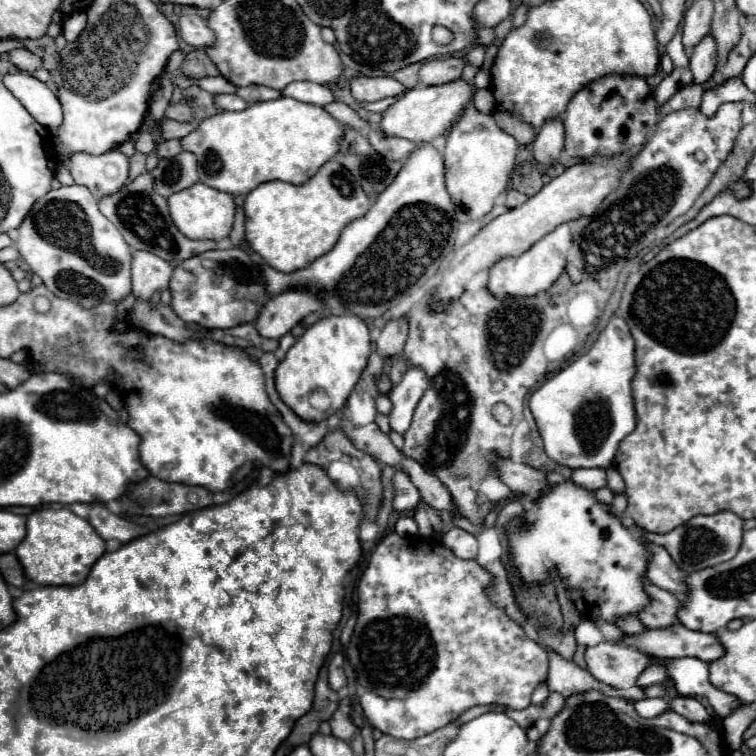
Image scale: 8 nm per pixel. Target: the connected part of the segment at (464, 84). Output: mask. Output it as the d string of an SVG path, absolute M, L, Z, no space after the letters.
M479 69L475 79L469 83L465 79L455 79L443 85L427 85L427 87L413 87L405 91L387 111L381 121L381 129L387 135L401 135L403 139L409 139L413 143L429 143L437 137L445 135L445 131L457 121L461 111L471 103L475 89L488 88L491 85L491 76Z

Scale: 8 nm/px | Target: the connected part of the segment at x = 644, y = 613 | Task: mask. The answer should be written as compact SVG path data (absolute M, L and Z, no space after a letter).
M645 583L643 585L645 593L649 595L649 605L643 607L637 617L639 621L645 625L645 627L669 627L673 623L677 623L677 603L681 603L673 593L657 587L657 585L651 585L651 583Z

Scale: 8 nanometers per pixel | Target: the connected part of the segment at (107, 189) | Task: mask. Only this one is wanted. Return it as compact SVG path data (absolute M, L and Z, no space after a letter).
M117 151L103 155L73 153L69 157L69 171L77 185L89 187L89 191L93 191L93 195L99 199L103 195L119 191L125 185L129 159Z

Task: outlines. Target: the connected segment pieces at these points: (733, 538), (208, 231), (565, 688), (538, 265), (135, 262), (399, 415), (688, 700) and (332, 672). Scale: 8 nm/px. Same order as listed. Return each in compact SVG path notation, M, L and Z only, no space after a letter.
M721 511L715 515L697 515L685 525L675 527L669 533L645 533L645 539L663 545L671 559L677 563L677 567L683 573L689 571L699 571L705 567L713 567L713 563L723 563L725 559L731 559L737 553L737 547L741 547L741 535L743 535L743 519L733 515L731 511Z
M195 183L193 187L173 193L169 199L169 213L177 229L187 239L225 239L233 227L233 215L235 215L235 203L233 195L217 191L205 183Z
M547 649L547 655L549 655L547 685L551 691L561 693L563 697L575 695L577 691L589 691L589 689L599 689L599 691L605 691L607 695L621 695L621 697L633 699L633 701L639 701L645 697L639 687L631 687L629 691L617 691L613 687L605 687L605 685L597 683L597 679L593 679L589 675L589 671L573 665L571 661L561 657L553 649Z
M563 223L557 229L553 229L551 233L547 233L543 239L533 243L519 257L505 257L497 261L489 269L489 283L487 283L489 291L493 291L493 295L515 295L515 297L529 297L529 295L547 291L565 269L565 263L567 263L565 259L567 259L567 251L571 243L573 243L571 225Z
M133 251L131 253L131 275L133 275L133 295L141 299L151 299L153 293L169 287L171 265L153 255L151 251Z
M409 367L407 373L403 375L401 383L395 385L395 389L389 395L389 399L393 403L393 409L389 415L393 431L405 433L409 429L413 411L415 411L421 395L427 391L427 387L429 387L429 379L427 379L425 371L421 367Z
M675 697L671 699L671 711L683 715L693 723L707 723L711 717L707 709L695 697Z
M337 653L333 655L333 659L329 661L329 685L337 691L347 683L345 679L345 671L343 671L343 655Z

